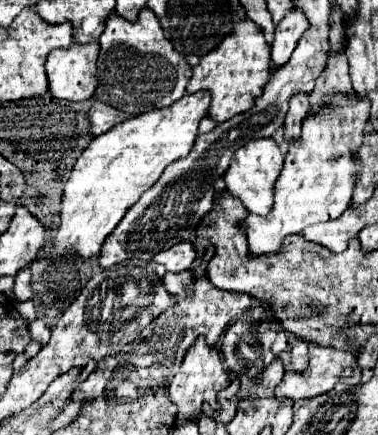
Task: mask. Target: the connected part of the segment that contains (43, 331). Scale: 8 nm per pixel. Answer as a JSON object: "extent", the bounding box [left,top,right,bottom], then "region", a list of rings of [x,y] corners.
{"extent":[29,319,51,345],"region":[[[35,319],[31,325],[29,325],[31,329],[31,337],[35,339],[35,341],[41,341],[43,345],[49,341],[49,337],[51,337],[51,329],[43,323],[43,321],[39,321],[39,319]]]}

